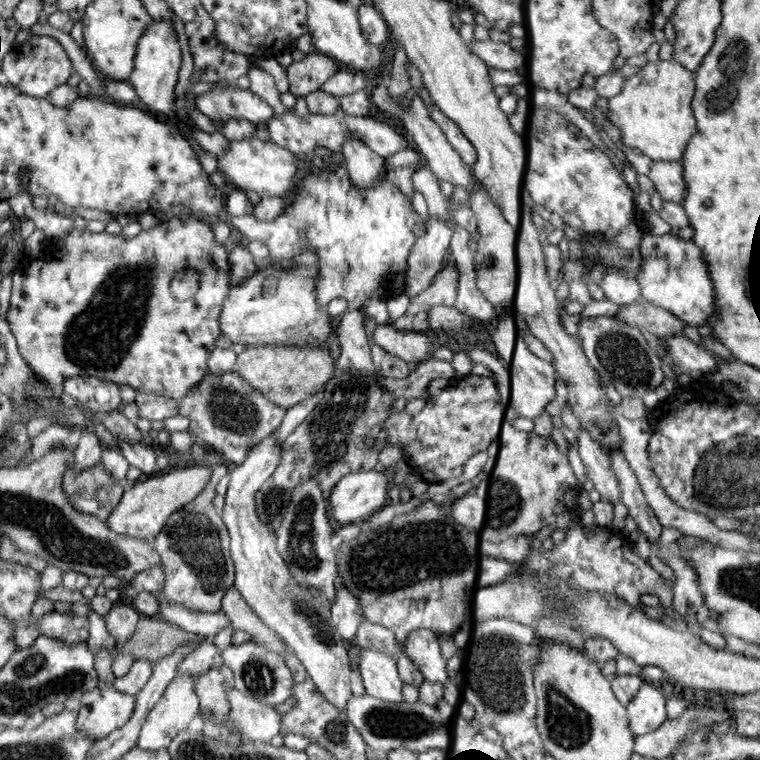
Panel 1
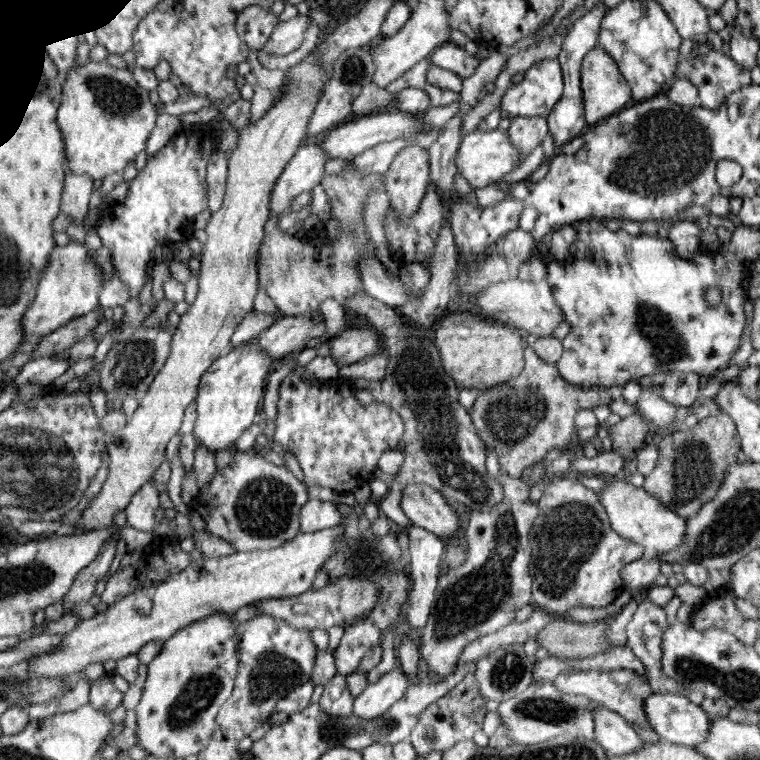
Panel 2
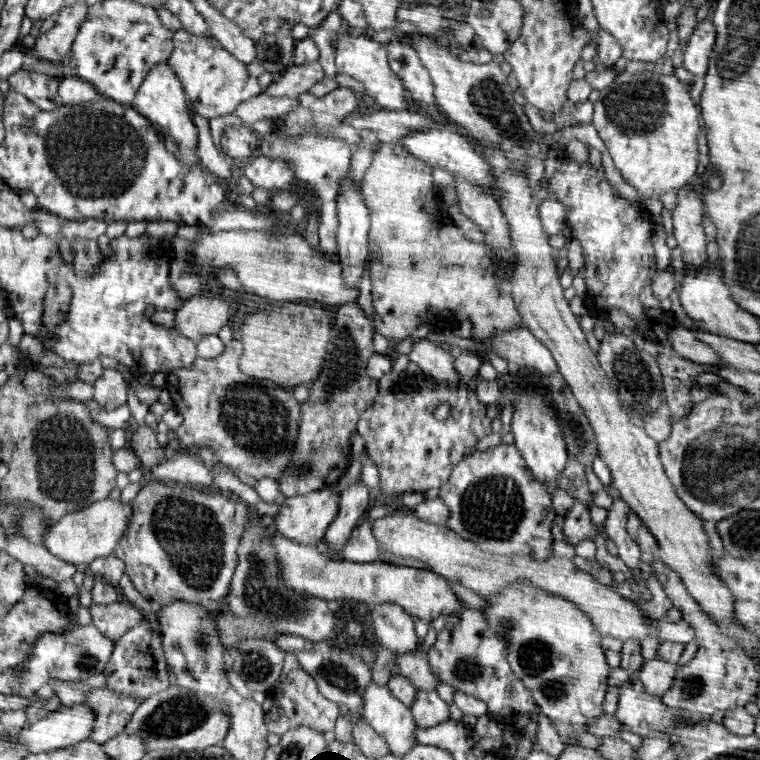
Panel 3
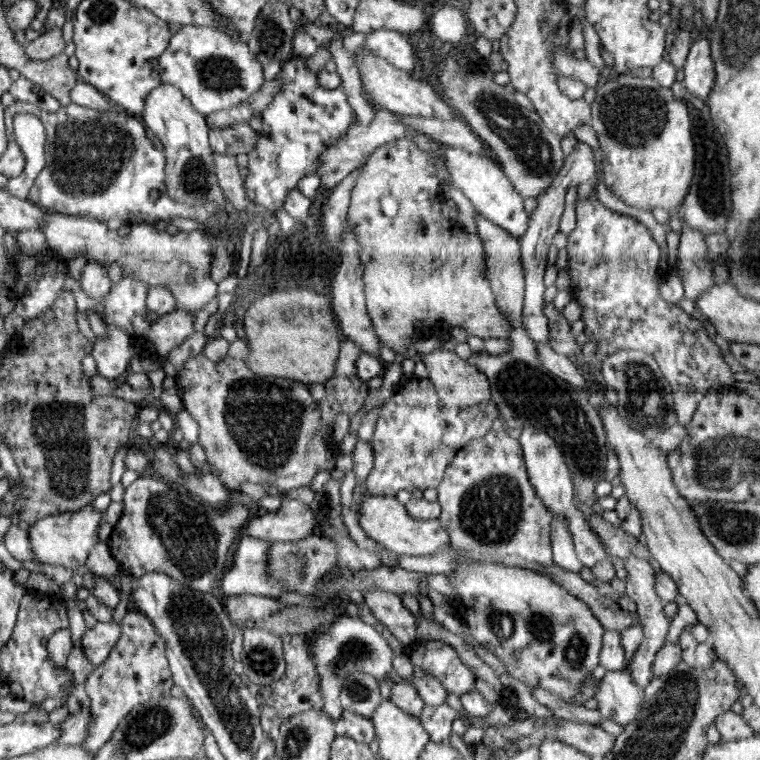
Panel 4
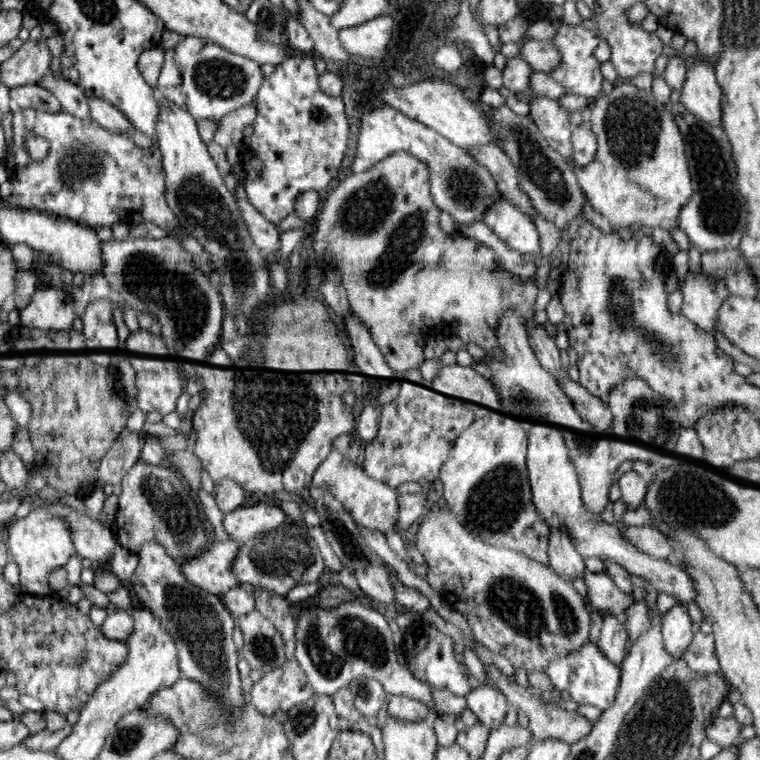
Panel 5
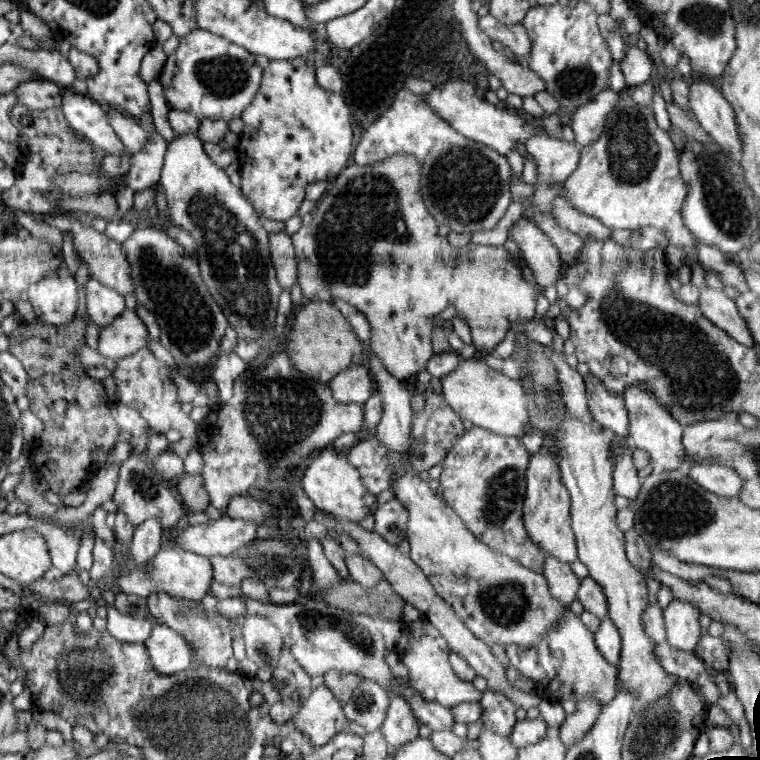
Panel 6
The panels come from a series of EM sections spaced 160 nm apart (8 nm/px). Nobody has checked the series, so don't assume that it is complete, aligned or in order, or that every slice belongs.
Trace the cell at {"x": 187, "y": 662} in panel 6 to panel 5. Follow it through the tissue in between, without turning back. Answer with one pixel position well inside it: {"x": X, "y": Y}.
{"x": 153, "y": 663}

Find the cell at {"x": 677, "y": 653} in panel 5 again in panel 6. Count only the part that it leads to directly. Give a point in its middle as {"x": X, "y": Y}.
{"x": 683, "y": 625}

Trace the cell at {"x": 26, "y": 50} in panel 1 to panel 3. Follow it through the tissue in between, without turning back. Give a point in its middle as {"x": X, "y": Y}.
{"x": 43, "y": 91}

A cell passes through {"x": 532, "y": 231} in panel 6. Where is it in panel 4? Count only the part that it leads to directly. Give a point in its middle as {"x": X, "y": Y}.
{"x": 480, "y": 177}

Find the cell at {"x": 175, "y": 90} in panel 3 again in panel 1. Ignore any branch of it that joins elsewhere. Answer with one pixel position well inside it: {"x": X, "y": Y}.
{"x": 158, "y": 59}

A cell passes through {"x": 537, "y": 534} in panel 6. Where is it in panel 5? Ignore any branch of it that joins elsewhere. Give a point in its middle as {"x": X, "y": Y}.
{"x": 556, "y": 493}

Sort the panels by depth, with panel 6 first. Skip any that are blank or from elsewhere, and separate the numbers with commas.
6, 5, 4, 3, 2, 1

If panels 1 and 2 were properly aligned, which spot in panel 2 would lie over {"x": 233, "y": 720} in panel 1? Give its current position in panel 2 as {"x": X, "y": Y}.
{"x": 530, "y": 722}

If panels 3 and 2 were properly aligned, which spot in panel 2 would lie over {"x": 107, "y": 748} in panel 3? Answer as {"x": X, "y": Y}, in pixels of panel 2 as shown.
{"x": 652, "y": 748}

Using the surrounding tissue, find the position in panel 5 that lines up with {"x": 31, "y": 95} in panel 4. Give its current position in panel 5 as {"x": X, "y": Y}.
{"x": 31, "y": 98}

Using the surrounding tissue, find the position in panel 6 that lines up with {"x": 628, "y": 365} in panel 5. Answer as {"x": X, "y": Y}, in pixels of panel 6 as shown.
{"x": 630, "y": 354}

